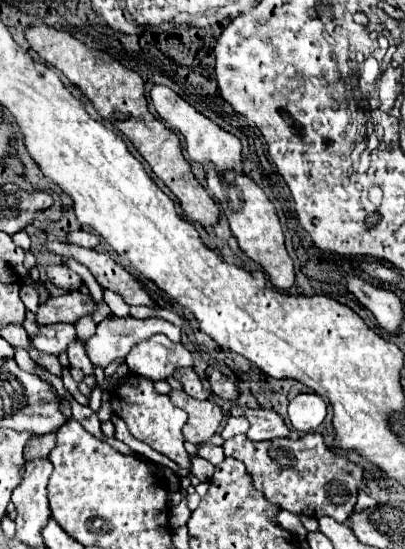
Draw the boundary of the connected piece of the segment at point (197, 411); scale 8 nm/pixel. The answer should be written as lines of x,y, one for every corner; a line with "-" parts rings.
176,389
170,391
168,397
176,407
180,407
188,413
188,421
182,429
186,441
198,445
202,441
208,441
216,433
216,429
222,421
222,409
218,405
214,405
210,401
192,399
184,391
176,391

